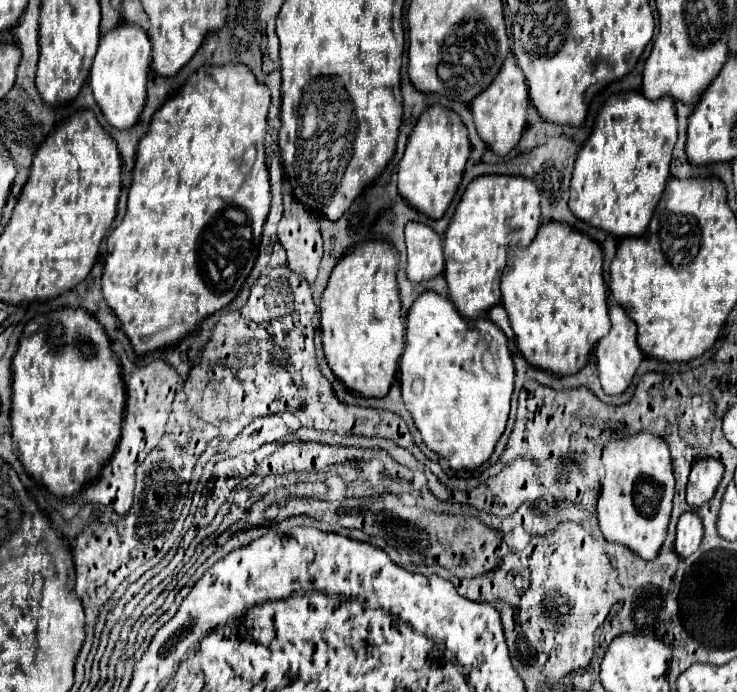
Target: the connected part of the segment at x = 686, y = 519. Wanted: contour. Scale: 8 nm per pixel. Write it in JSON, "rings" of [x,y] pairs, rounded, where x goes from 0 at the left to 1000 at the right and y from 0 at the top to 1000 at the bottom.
{"rings":[[[938,737],[929,740],[919,757],[919,783],[916,783],[919,801],[929,803],[929,806],[938,803],[948,792],[948,786],[954,780],[954,769],[957,769],[954,751]]]}

